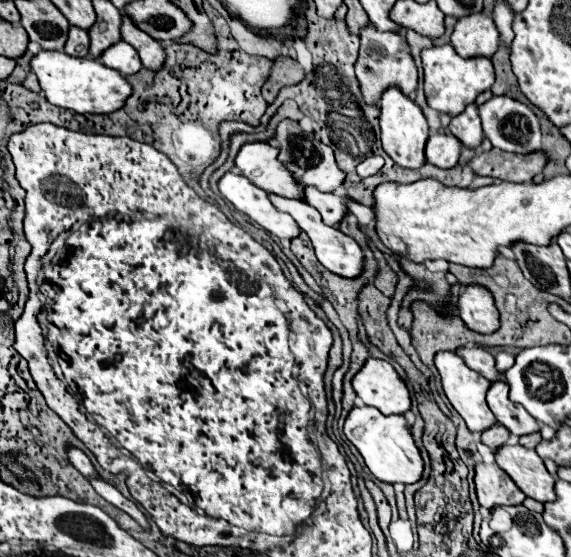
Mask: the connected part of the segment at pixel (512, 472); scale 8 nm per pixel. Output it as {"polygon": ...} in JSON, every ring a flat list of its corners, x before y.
{"polygon":[[520,444,516,446,500,446,496,452,496,464,522,488,528,498,538,502,552,502,554,494,554,478,548,474,544,460,534,452]]}

